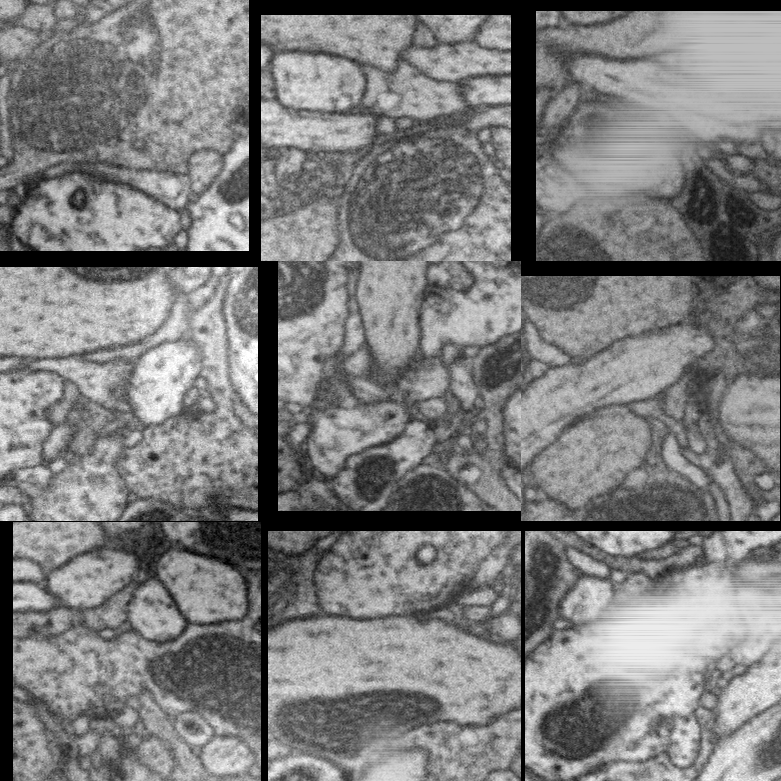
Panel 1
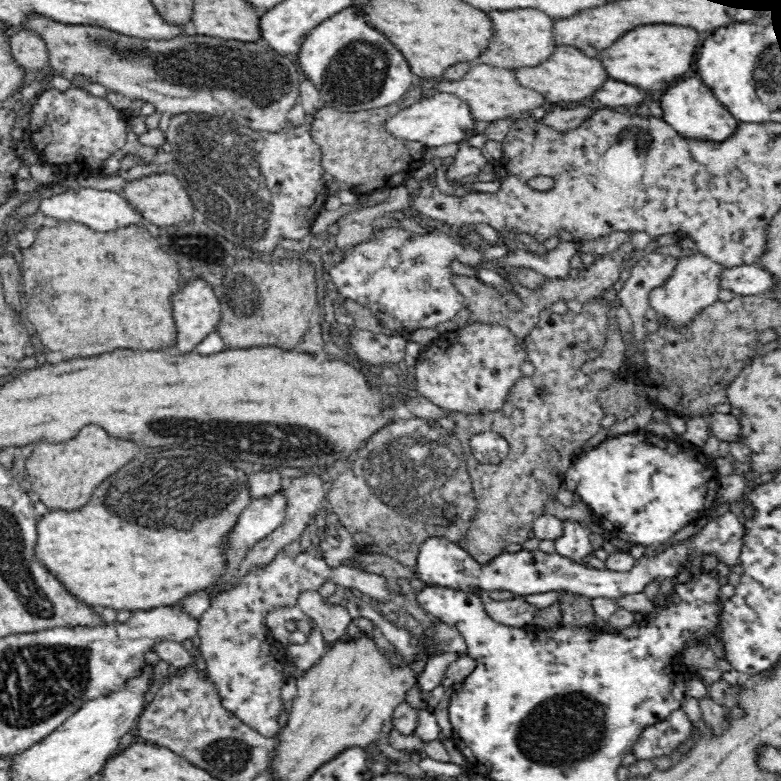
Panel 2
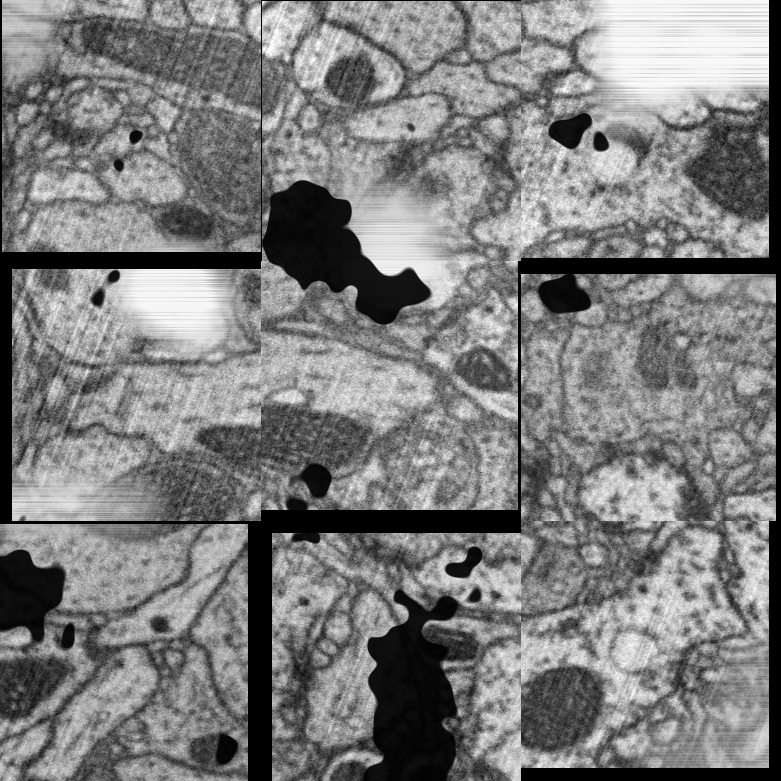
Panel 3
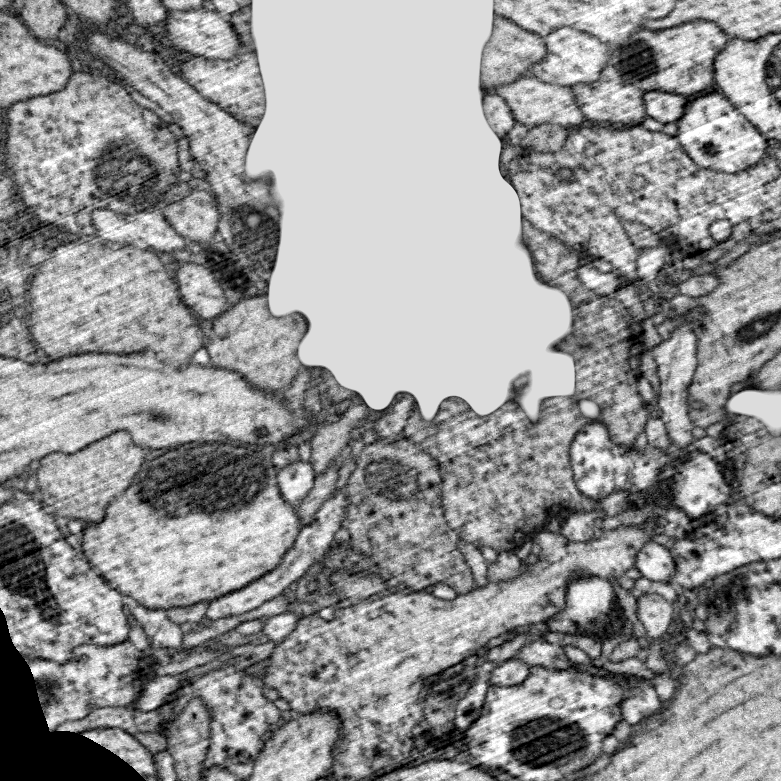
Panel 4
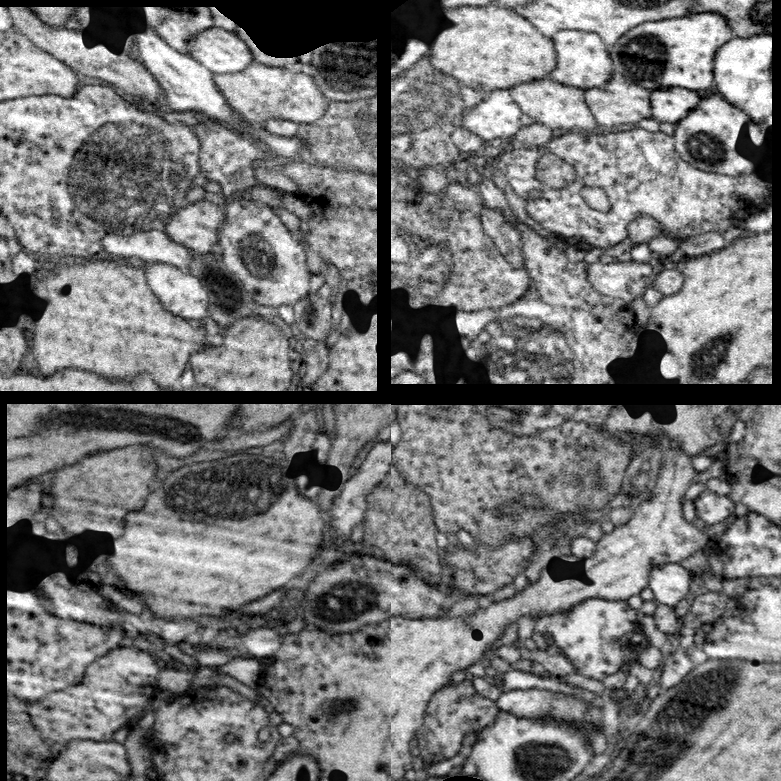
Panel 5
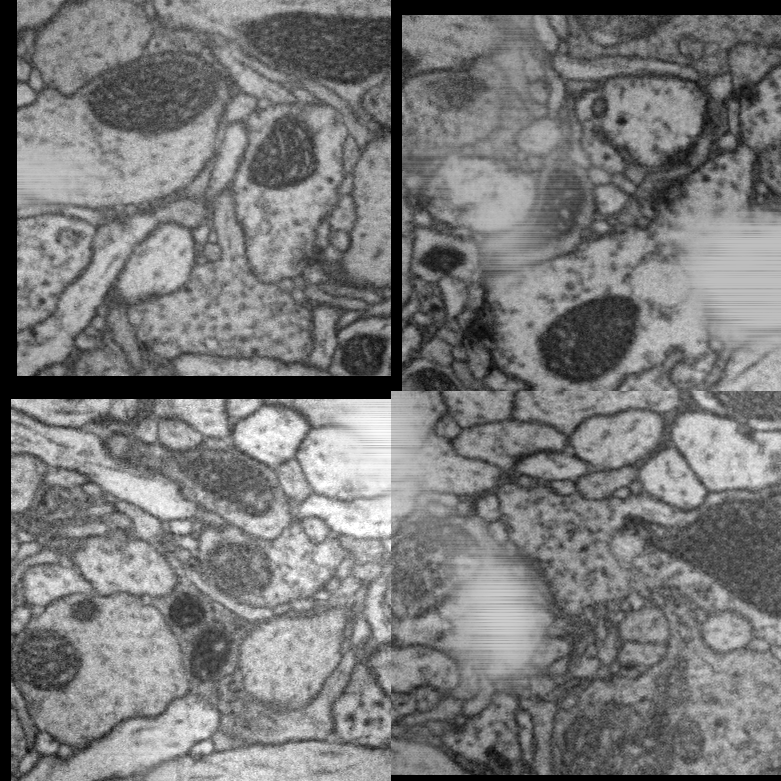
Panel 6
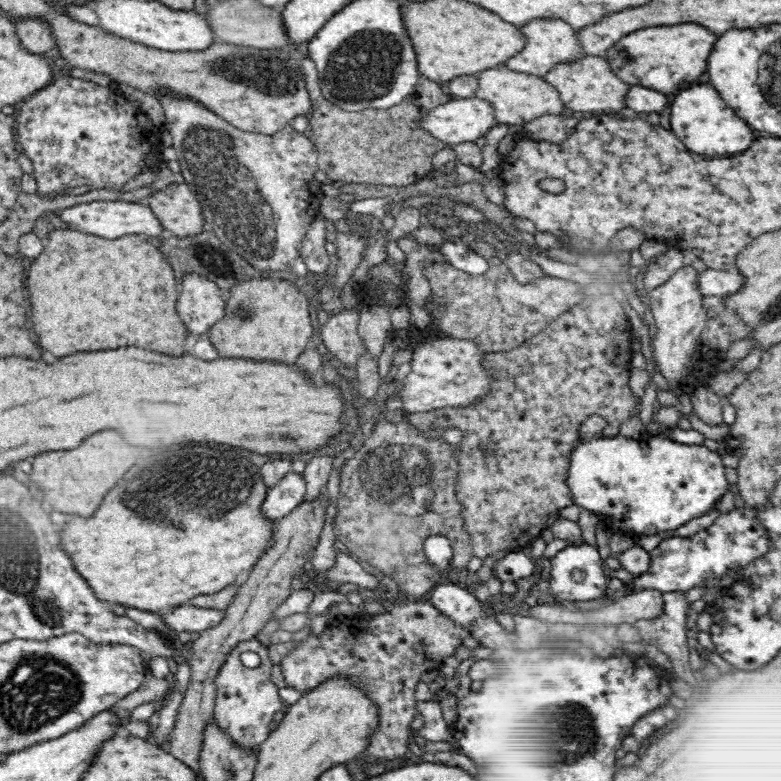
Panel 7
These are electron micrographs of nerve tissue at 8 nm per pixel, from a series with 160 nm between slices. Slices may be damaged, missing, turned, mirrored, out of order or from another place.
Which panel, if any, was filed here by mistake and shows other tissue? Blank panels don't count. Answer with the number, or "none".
none

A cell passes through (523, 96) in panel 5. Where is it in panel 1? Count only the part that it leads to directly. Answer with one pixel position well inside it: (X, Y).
(407, 93)

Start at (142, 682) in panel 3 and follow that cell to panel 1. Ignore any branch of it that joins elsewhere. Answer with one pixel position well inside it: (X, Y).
(157, 386)

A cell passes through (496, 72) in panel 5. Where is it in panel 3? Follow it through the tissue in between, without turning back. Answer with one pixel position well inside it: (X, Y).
(418, 25)

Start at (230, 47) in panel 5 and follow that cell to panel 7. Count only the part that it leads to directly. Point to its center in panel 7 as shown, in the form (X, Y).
(150, 23)

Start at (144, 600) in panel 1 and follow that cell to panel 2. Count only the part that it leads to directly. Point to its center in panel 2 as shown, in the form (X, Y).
(691, 109)

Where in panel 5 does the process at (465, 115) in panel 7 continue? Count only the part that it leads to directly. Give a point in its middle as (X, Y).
(498, 118)

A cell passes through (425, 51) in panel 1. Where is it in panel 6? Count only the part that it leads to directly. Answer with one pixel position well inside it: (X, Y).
(502, 442)

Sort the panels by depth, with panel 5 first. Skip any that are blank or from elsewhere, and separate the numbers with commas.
5, 4, 7, 2, 3, 6, 1

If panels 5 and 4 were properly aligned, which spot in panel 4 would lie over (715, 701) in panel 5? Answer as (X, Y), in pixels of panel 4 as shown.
(716, 687)

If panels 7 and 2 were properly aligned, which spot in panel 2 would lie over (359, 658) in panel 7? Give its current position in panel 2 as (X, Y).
(359, 658)

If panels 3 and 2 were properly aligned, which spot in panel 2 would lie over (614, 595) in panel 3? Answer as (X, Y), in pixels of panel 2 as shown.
(627, 609)

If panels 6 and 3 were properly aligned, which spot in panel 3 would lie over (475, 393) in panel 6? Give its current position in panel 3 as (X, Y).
(476, 10)

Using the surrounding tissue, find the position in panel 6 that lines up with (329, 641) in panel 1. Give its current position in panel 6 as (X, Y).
(332, 769)

